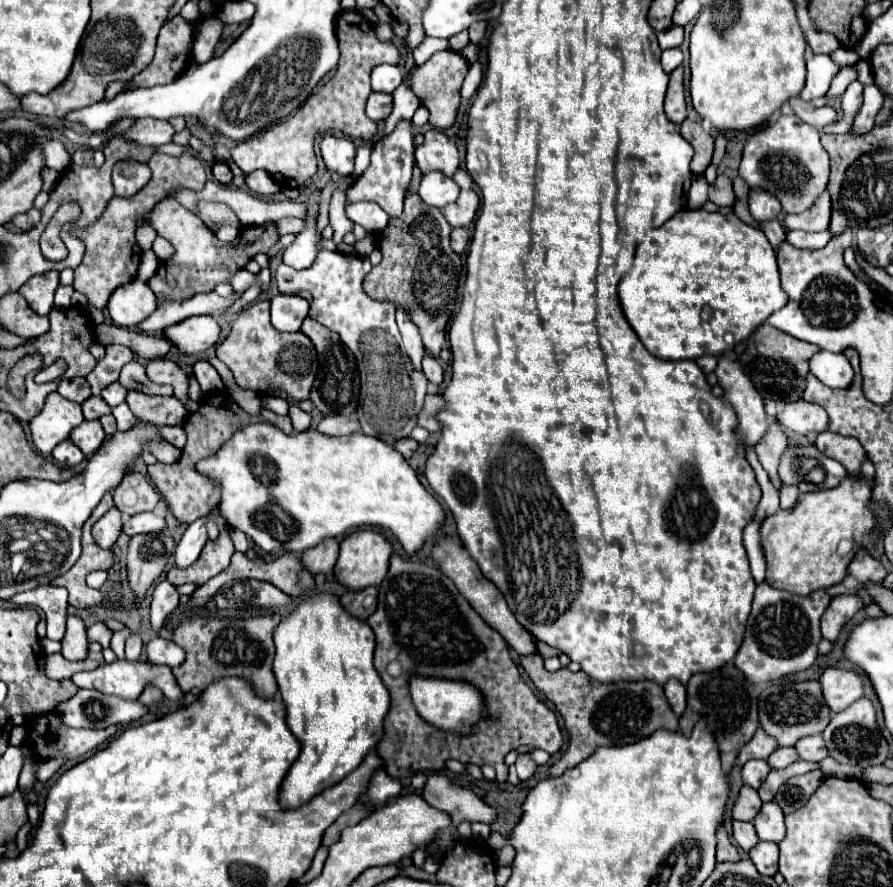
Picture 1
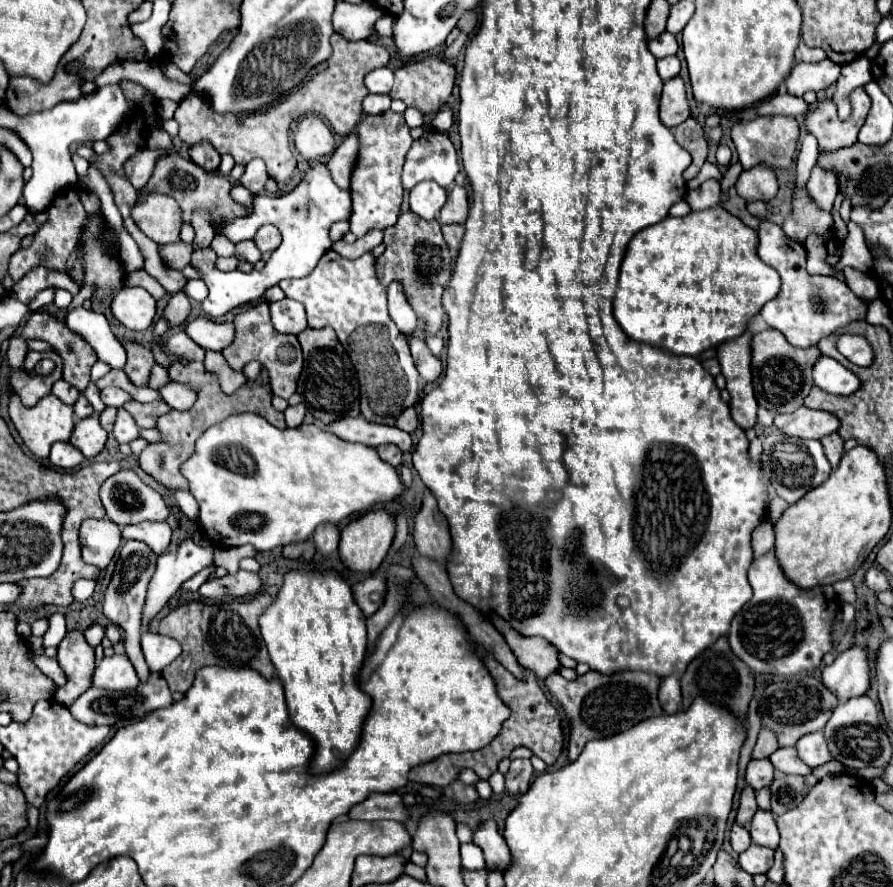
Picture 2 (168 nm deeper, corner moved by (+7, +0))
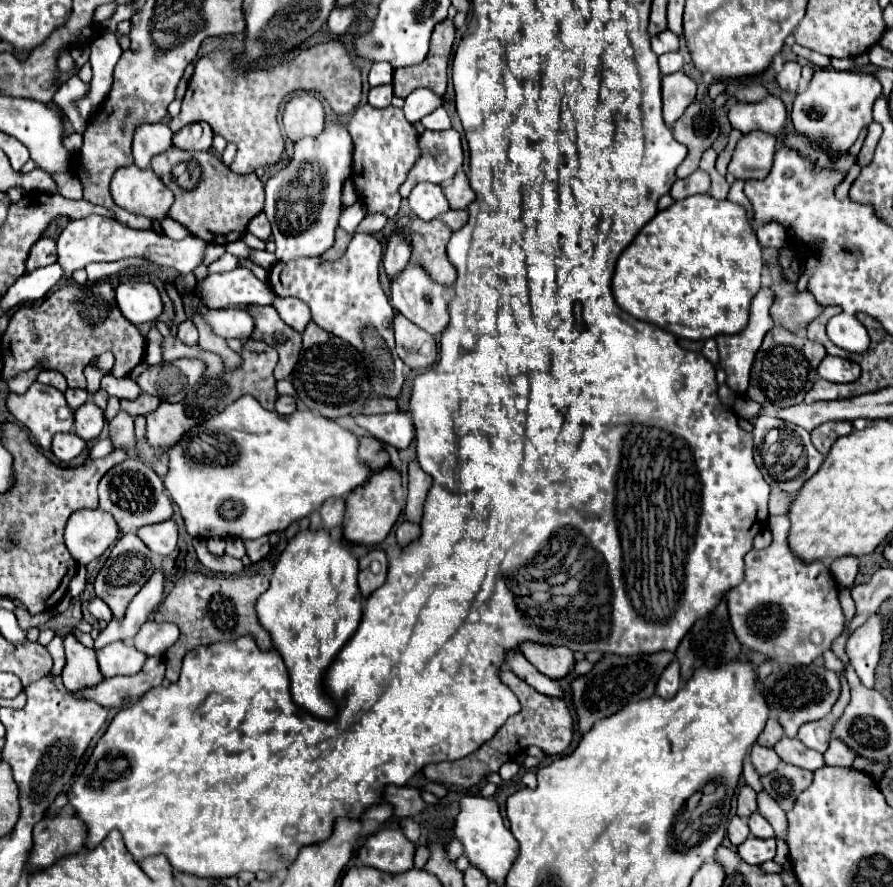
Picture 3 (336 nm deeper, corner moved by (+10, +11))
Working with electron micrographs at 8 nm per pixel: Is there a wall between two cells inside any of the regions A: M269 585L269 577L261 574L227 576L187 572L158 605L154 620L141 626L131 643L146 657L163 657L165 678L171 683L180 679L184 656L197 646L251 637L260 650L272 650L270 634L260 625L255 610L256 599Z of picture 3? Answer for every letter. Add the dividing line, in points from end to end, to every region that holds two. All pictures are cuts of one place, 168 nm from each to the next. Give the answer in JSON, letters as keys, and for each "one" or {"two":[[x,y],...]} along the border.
{"A":{"two":[[154,620],[158,622],[172,622],[179,630],[177,639],[164,652],[163,656]]}}

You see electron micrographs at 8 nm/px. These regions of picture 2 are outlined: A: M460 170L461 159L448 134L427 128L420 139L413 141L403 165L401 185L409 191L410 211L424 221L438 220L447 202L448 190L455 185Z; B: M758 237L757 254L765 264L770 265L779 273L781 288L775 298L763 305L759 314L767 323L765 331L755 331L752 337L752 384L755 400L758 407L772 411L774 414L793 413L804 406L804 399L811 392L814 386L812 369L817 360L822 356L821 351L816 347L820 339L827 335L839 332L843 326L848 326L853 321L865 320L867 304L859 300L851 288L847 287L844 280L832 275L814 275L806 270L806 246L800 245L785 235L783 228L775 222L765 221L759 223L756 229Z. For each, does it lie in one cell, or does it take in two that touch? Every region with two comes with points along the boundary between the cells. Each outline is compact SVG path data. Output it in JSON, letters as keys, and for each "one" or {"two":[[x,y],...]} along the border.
{"A":{"two":[[447,190],[434,180],[423,180],[418,182],[410,192]]},"B":{"two":[[765,327],[775,328],[794,346],[815,346]]}}

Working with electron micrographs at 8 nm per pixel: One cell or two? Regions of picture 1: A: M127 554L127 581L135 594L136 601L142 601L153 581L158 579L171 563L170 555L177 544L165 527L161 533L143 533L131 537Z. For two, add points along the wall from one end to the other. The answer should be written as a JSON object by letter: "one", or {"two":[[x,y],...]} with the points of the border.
{"A":"one"}

